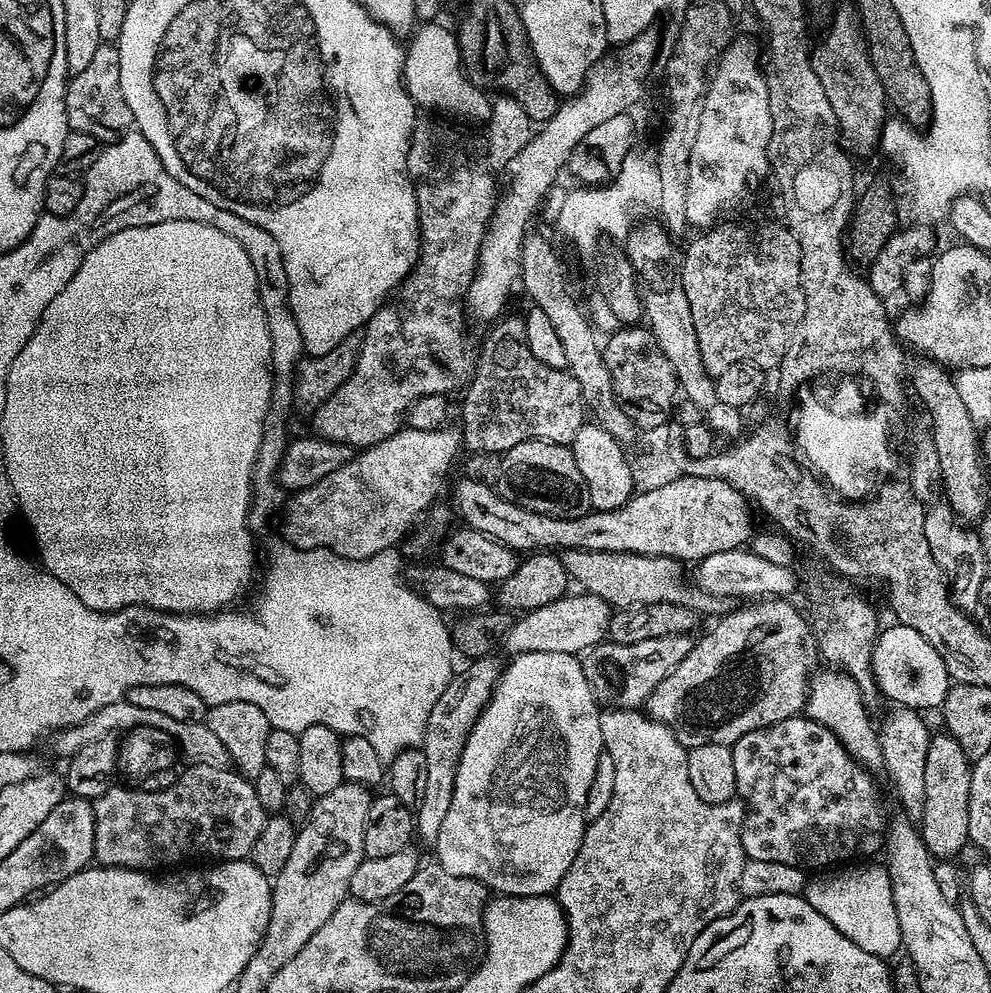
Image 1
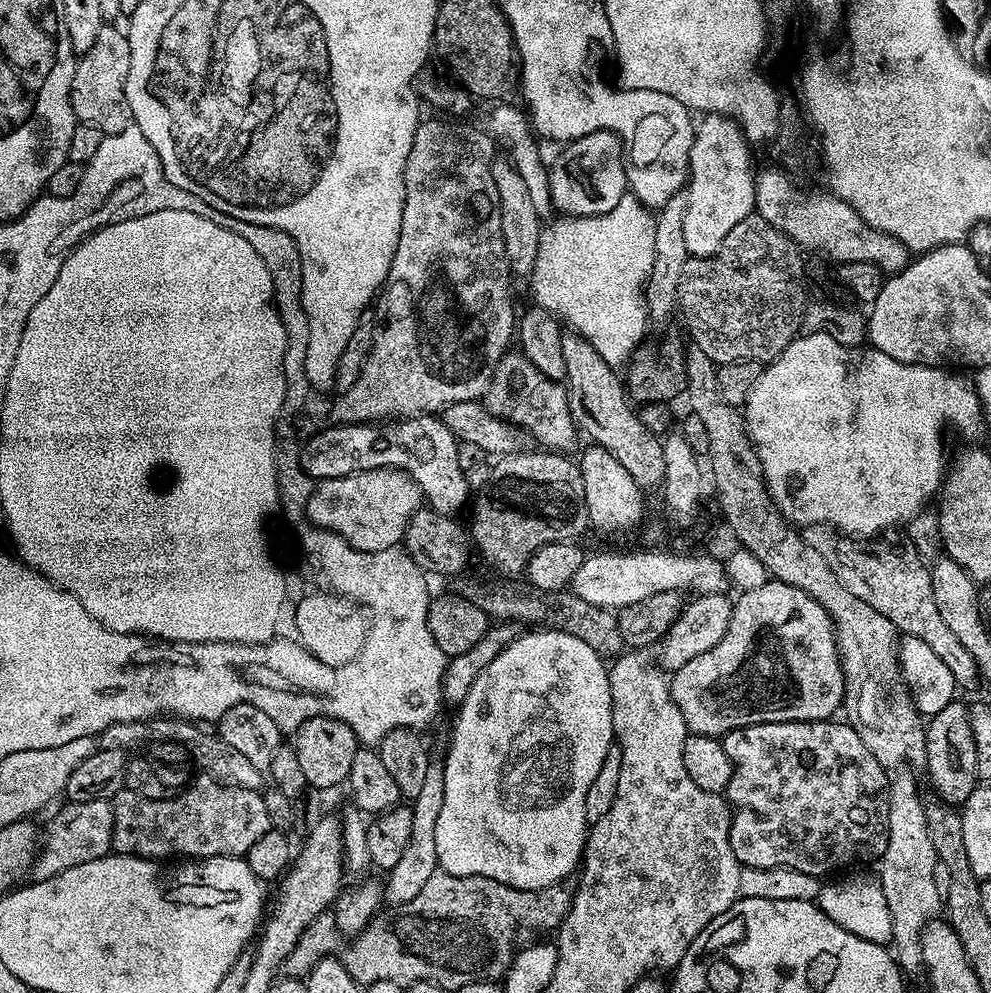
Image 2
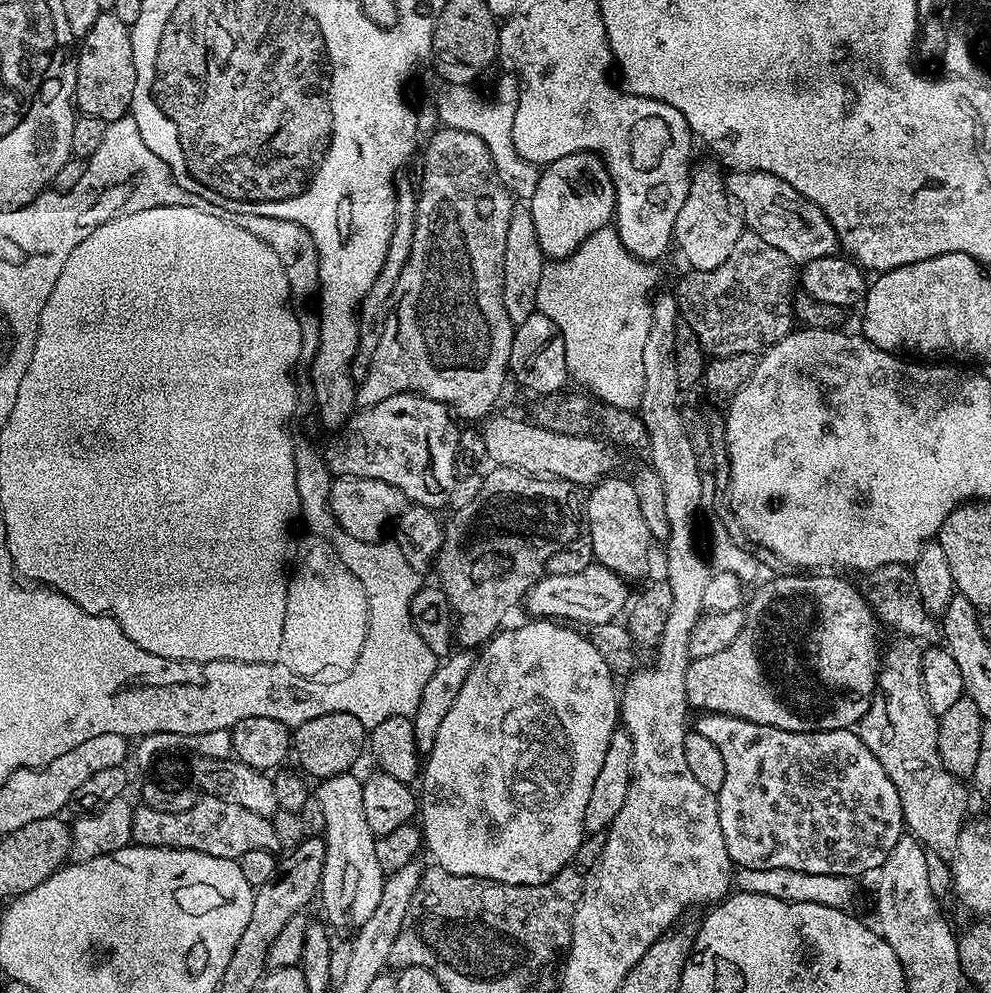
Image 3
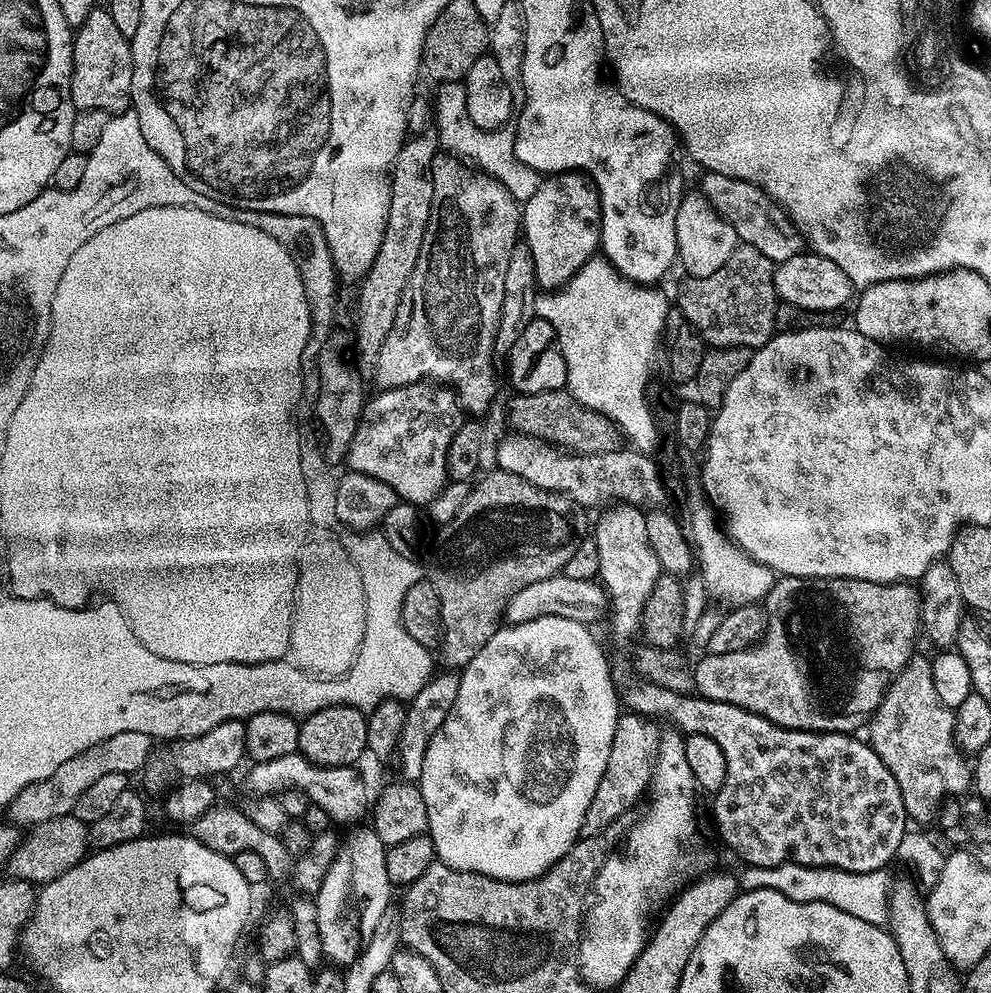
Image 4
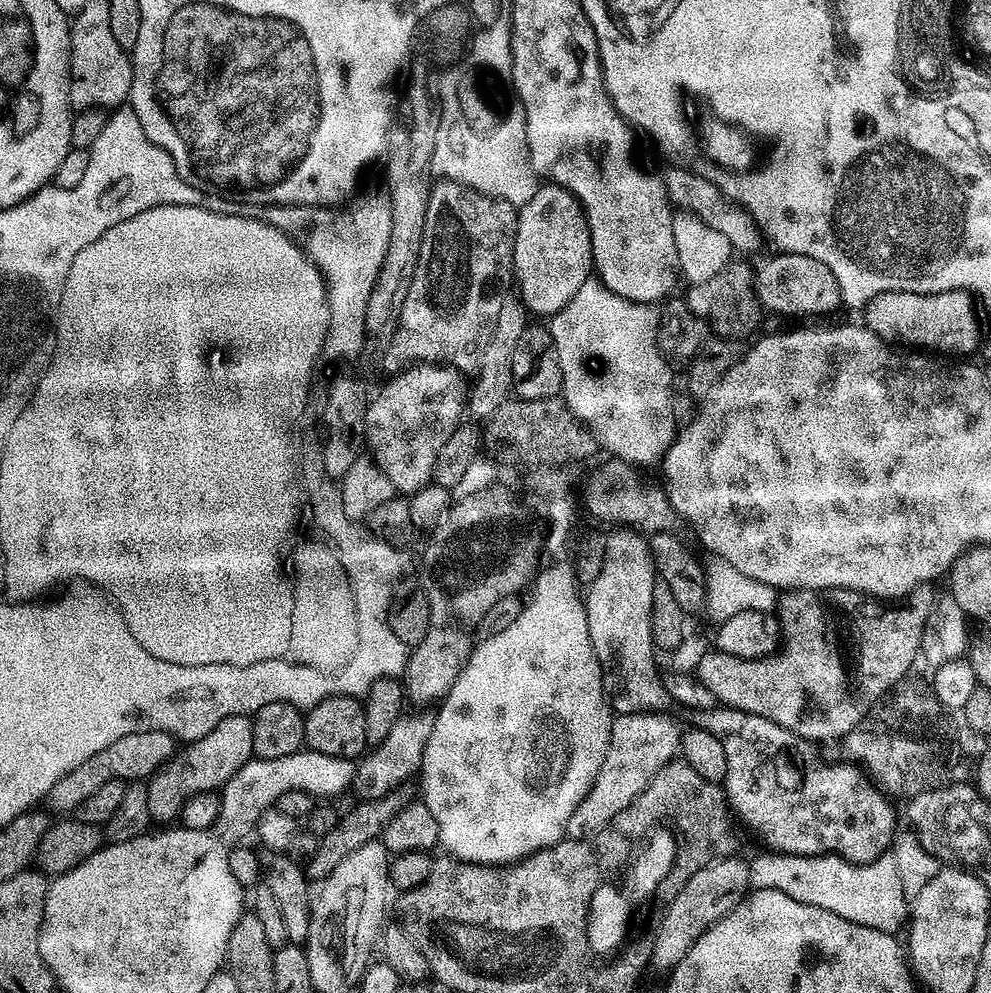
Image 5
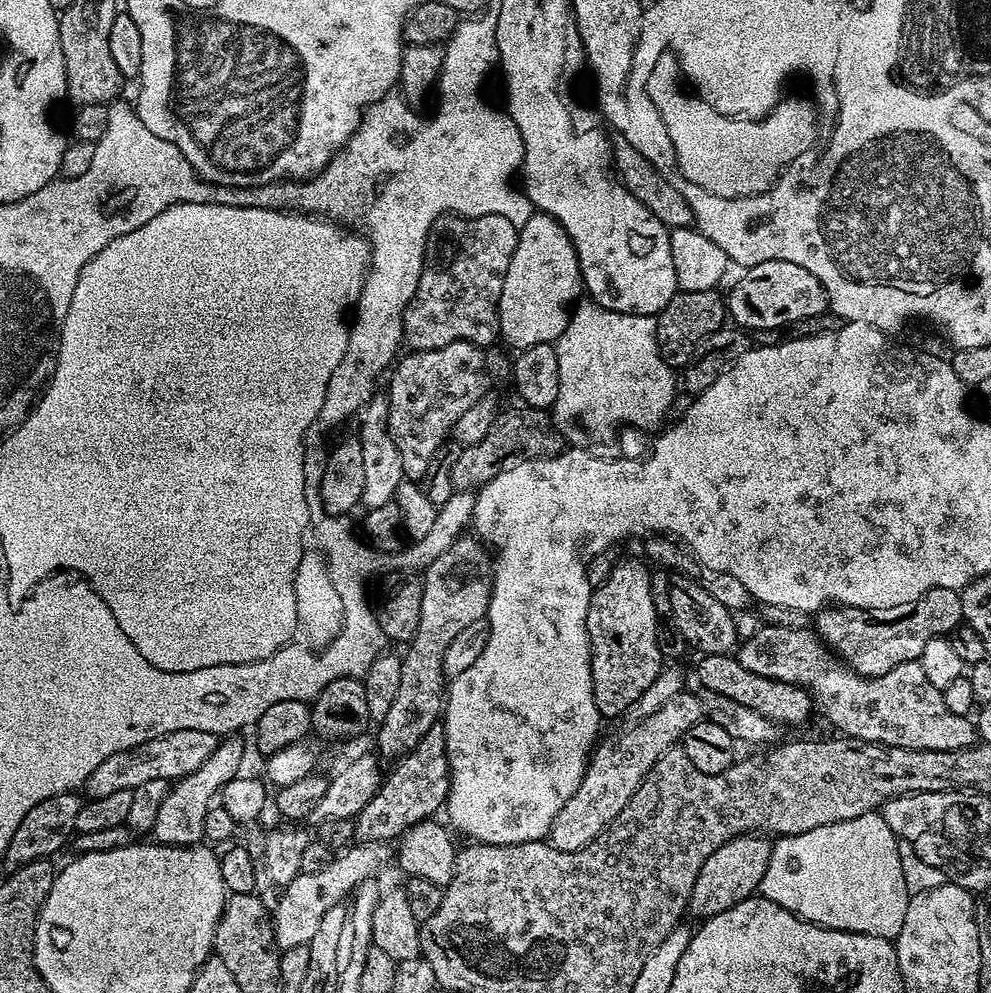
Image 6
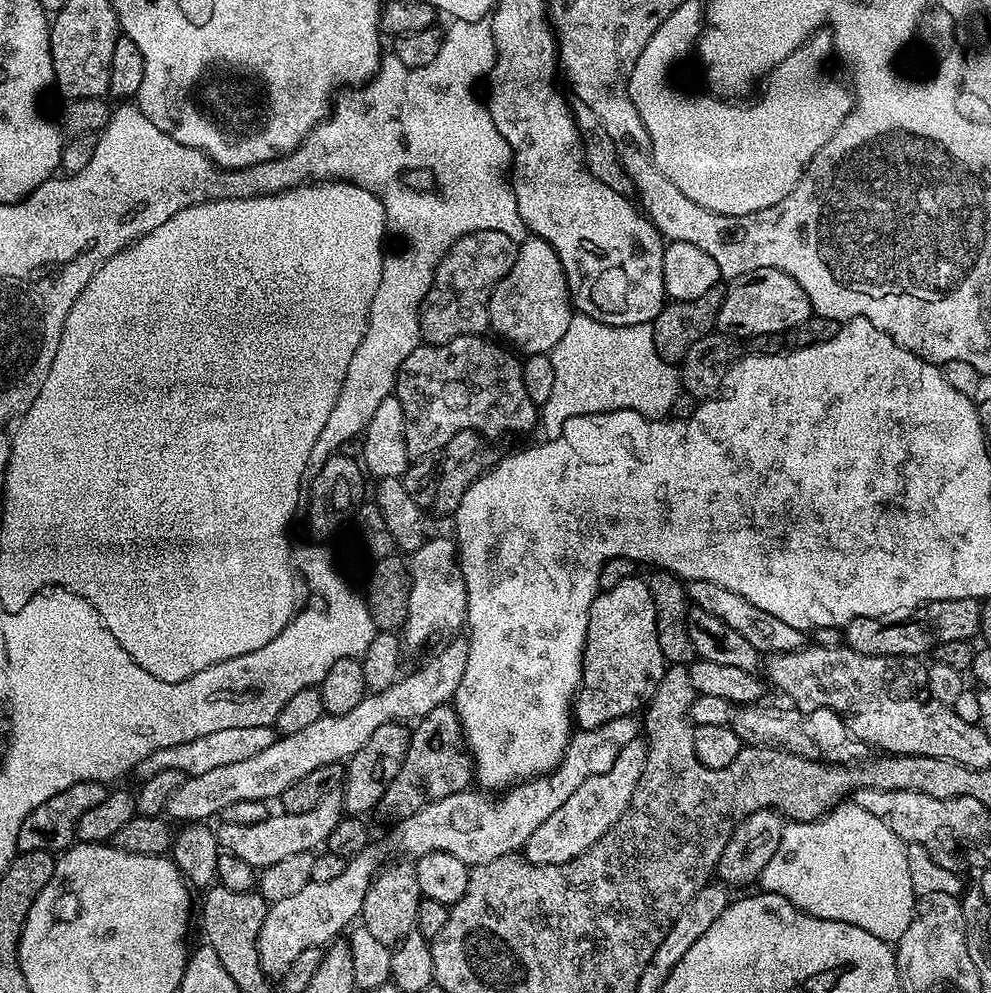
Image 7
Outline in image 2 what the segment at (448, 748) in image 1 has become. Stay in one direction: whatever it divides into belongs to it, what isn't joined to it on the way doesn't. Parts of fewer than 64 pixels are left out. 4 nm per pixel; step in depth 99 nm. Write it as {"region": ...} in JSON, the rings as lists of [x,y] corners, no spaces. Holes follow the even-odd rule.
{"region":[[[440,762],[429,763],[426,770],[426,783],[416,800],[411,801],[410,807],[413,814],[410,838],[402,858],[394,867],[386,872],[384,884],[385,901],[392,906],[399,906],[410,902],[422,886],[438,871],[438,849],[434,847],[434,829],[438,826],[438,813],[442,810],[442,798],[444,797],[444,765]]]}

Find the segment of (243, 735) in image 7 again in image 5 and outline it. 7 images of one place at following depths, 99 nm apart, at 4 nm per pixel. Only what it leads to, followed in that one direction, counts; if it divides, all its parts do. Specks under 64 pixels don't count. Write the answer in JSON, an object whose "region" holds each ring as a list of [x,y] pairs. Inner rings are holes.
{"region":[[[143,732],[142,734],[126,734],[126,738],[118,738],[118,742],[110,742],[106,750],[98,750],[94,758],[86,758],[78,770],[74,770],[62,778],[48,791],[47,803],[52,803],[60,814],[75,813],[76,807],[90,794],[95,794],[106,782],[111,780],[147,781],[164,764],[167,764],[178,751],[178,744],[169,732]]]}

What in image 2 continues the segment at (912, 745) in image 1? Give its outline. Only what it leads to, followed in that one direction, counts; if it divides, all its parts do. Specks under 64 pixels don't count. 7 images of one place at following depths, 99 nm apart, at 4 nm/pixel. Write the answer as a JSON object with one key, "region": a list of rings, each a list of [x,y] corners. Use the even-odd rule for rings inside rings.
{"region":[[[908,770],[897,771],[888,785],[888,841],[886,850],[878,861],[878,879],[882,894],[886,894],[886,906],[890,906],[890,944],[894,949],[896,962],[905,973],[911,974],[921,971],[924,959],[920,935],[924,932],[924,927],[939,913],[936,911],[939,908],[941,911],[942,898],[934,886],[934,866],[938,861],[934,842],[930,842],[926,804],[925,801],[920,801],[920,788],[916,785],[915,778],[904,771]]]}

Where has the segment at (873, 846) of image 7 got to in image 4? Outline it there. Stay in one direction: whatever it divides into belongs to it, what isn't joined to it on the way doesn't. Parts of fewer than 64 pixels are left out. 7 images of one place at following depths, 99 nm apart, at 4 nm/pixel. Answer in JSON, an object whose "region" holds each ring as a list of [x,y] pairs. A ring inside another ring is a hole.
{"region":[[[779,864],[778,866],[748,866],[743,869],[744,873],[739,873],[738,884],[743,891],[750,890],[778,890],[778,894],[786,894],[794,902],[826,902],[830,906],[838,906],[838,910],[846,910],[846,914],[854,914],[854,918],[862,918],[862,922],[871,924],[887,925],[888,922],[888,898],[890,895],[890,883],[888,884],[888,872],[881,870],[878,872],[843,872],[837,868],[807,868],[801,864]]]}

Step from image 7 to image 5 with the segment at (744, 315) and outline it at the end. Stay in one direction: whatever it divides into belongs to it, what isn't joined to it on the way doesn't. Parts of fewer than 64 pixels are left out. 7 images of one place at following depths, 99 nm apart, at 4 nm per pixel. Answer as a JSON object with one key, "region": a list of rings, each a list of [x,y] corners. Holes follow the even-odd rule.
{"region":[[[781,252],[772,257],[754,272],[755,296],[765,313],[777,312],[780,316],[824,316],[827,312],[837,311],[841,307],[838,278],[830,274],[830,266],[822,266],[809,256]]]}

